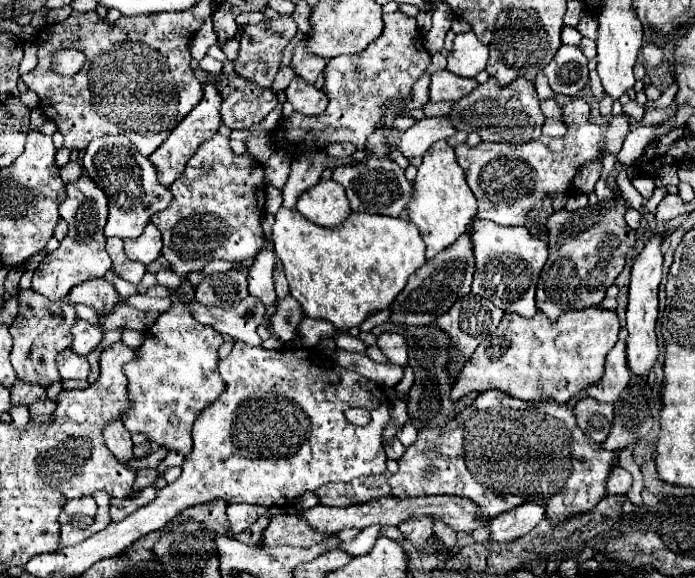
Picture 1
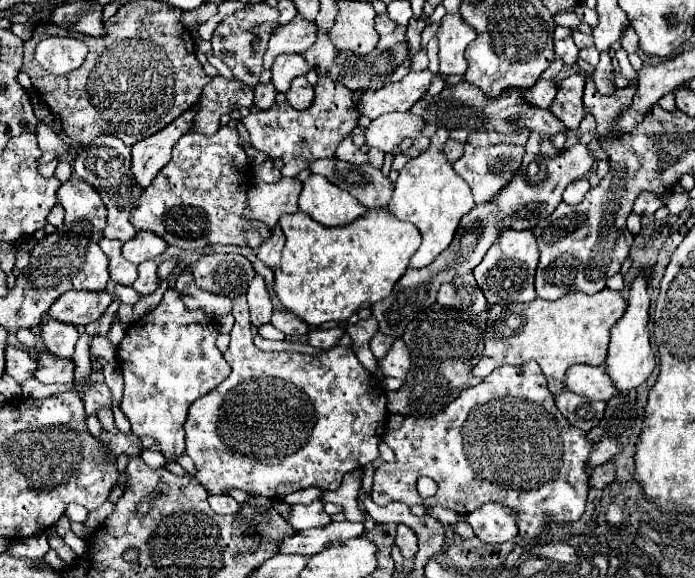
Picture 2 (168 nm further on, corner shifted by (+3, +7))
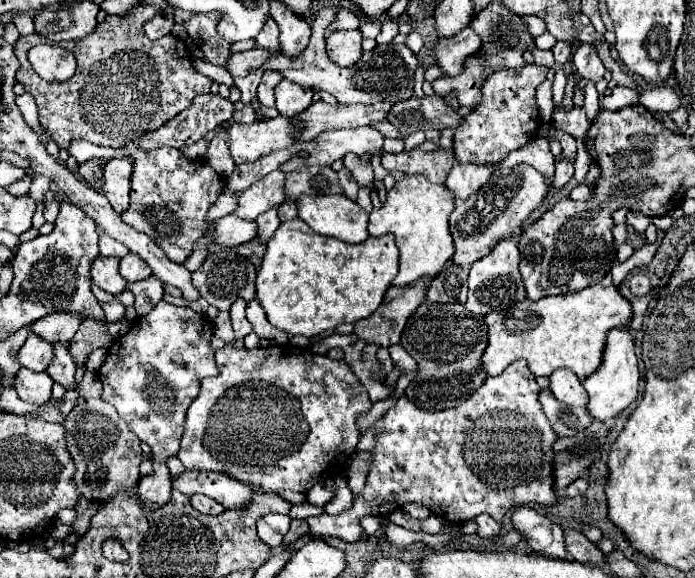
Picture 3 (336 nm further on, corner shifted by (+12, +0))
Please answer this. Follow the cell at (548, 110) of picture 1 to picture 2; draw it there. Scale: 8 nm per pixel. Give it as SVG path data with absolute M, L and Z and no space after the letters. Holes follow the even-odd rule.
M580 74L562 80L557 89L551 111L569 130L577 129L585 117L583 91L585 78Z

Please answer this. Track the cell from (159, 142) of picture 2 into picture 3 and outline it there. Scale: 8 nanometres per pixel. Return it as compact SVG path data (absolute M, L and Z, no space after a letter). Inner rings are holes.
M130 156L112 158L104 166L104 180L102 180L102 194L108 198L116 212L124 212L128 208L130 196L130 180L132 180L132 160Z

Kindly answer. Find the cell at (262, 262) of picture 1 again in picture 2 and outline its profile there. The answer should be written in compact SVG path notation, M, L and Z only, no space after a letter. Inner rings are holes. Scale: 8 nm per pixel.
M257 275L257 277L251 281L245 297L247 297L247 303L249 303L251 325L259 327L259 325L263 325L263 323L269 323L273 305L271 305L271 299L269 299L269 293L267 293L267 285L265 285L265 281L263 281L261 275Z

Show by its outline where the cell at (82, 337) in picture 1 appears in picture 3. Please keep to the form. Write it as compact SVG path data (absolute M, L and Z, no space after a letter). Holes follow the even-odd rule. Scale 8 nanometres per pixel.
M30 332L30 336L26 338L26 344L20 348L20 356L18 356L20 364L34 372L44 372L52 362L52 358L54 358L54 344Z

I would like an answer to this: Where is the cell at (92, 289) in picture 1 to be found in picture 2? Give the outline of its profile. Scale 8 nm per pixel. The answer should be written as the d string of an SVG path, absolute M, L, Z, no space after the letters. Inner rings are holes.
M69 291L63 293L49 309L49 317L71 323L71 325L87 325L103 315L109 307L111 295L107 291Z

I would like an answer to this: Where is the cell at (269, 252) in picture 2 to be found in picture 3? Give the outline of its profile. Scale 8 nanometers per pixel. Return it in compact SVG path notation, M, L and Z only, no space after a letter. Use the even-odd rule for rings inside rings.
M274 206L274 208L266 210L256 220L258 220L258 240L262 244L266 244L274 236L274 232L276 232L276 228L280 224L280 220L278 220L278 208Z

